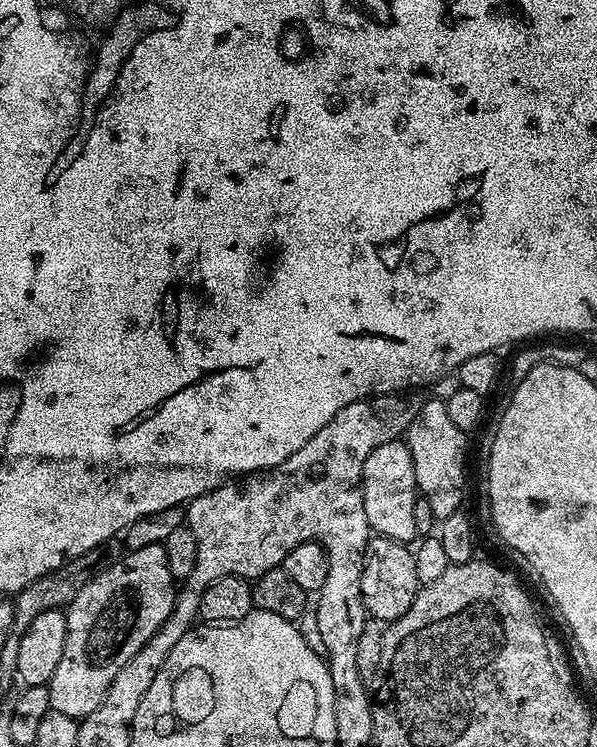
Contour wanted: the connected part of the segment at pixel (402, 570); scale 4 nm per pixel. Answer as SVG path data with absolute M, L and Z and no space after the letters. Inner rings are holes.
M373 535L366 546L362 566L362 602L371 619L391 622L402 618L420 593L422 585L414 570L414 552L407 544L399 544L385 536Z

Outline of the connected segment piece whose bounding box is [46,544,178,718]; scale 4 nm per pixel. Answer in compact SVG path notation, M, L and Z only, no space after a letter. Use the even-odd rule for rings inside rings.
M164 545L142 546L142 550L134 550L124 554L117 564L109 563L101 567L92 579L87 580L78 590L74 602L66 609L66 646L62 646L62 659L58 662L58 670L54 670L54 678L47 684L52 710L61 711L75 718L82 718L94 710L106 698L106 690L110 690L110 682L114 682L114 674L134 658L154 638L154 634L172 616L176 605L178 581L173 576Z

